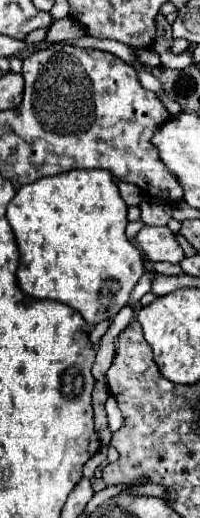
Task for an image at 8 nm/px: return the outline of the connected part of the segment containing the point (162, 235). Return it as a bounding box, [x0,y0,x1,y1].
[136,226,184,264]

